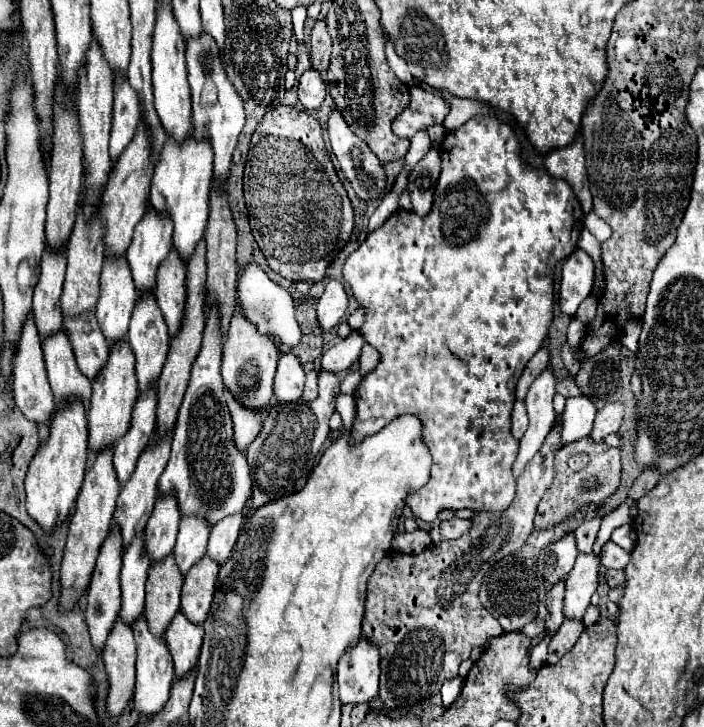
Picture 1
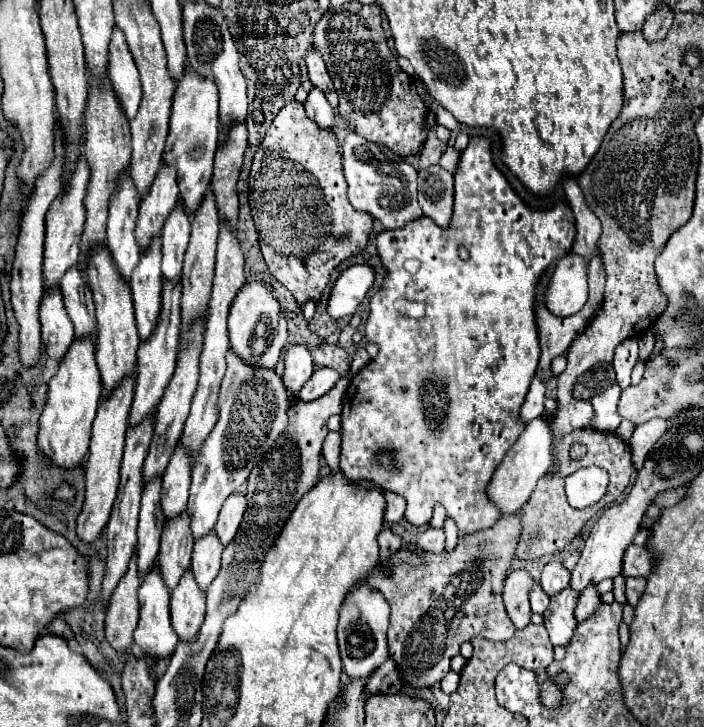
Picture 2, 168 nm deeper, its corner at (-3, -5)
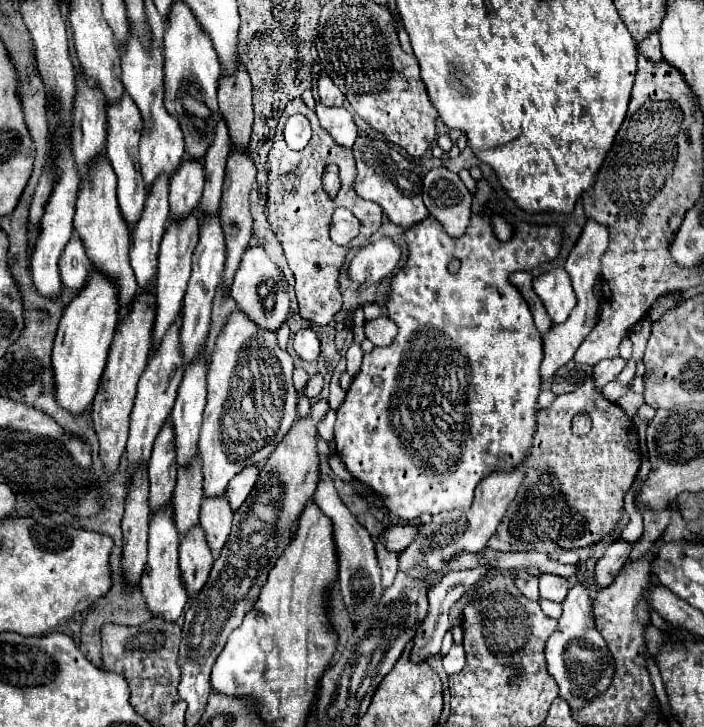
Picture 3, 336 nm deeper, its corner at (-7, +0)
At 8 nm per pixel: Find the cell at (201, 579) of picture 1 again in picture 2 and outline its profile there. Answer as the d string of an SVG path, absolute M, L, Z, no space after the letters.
M208 532L208 536L202 536L200 540L194 542L194 554L192 554L192 572L196 576L196 582L202 590L206 590L216 574L220 572L220 554L222 554L222 544L216 532Z

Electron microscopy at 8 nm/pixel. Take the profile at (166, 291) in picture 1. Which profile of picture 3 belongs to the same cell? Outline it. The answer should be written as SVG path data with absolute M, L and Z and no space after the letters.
M184 163L180 171L170 179L170 219L180 221L192 215L198 207L200 195L204 189L204 169L202 163Z

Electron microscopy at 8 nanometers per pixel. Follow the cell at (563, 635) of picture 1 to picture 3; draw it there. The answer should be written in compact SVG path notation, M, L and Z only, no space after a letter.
M618 539L612 545L608 545L604 557L598 559L594 567L594 575L596 575L594 581L600 587L608 587L614 581L614 577L620 573L620 569L624 567L628 555L630 555L630 547L624 539Z

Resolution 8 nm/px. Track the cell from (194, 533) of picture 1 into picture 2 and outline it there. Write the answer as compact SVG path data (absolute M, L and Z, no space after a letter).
M228 350L226 364L228 364L228 368L226 368L224 380L220 384L220 398L218 398L218 408L220 408L218 422L212 428L212 432L208 434L208 438L204 440L204 444L192 464L192 486L190 486L190 498L188 498L188 514L192 520L190 526L192 526L194 538L208 534L216 526L218 512L220 512L224 500L234 490L244 486L250 470L256 464L256 456L264 456L268 446L276 444L278 436L284 434L288 428L288 414L286 412L290 408L290 402L288 402L282 378L270 368L248 368L248 364L244 364L244 360L236 358L236 352L232 352L232 350Z

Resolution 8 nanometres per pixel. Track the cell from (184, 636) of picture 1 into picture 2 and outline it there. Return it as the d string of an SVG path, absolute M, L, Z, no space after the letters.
M192 570L184 572L184 580L172 590L172 626L180 640L194 640L202 622L204 622L204 610L206 610L206 592L200 592L200 586L196 584Z

